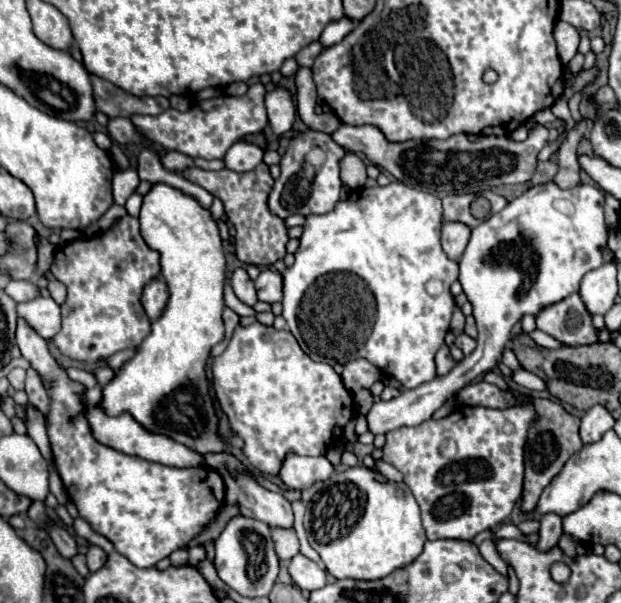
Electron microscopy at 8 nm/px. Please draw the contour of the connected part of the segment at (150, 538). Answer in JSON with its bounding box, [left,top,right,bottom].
[16,321,226,569]

